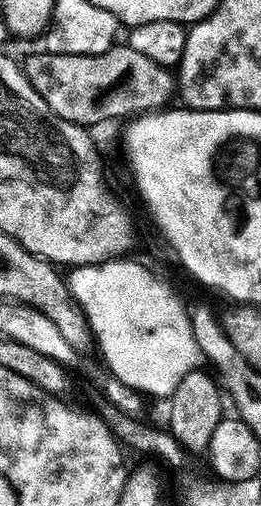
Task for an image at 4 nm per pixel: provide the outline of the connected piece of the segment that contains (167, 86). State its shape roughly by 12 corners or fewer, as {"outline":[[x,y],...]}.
{"outline":[[116,43],[41,51],[26,78],[83,127],[165,109],[167,66]]}

